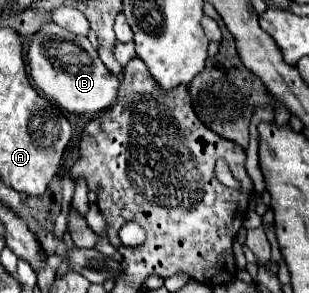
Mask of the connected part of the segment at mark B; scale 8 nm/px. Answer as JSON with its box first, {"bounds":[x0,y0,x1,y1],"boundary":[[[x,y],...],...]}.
{"bounds":[26,21,120,115],"boundary":[[[46,21],[38,33],[32,35],[26,61],[30,67],[30,79],[34,81],[36,89],[70,113],[98,115],[116,103],[120,79],[106,71],[88,37],[70,35],[70,31],[54,25],[52,21]]]}

